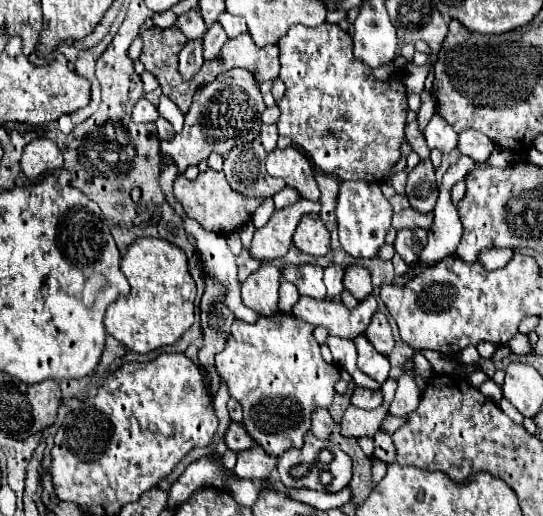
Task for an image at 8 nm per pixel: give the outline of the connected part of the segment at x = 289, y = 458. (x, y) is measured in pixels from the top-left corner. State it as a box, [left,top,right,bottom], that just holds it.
[278,432,352,492]

